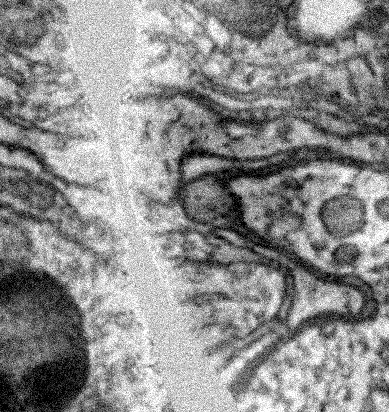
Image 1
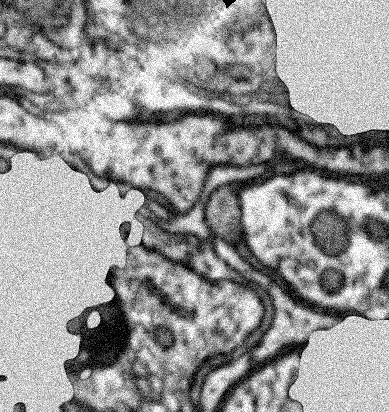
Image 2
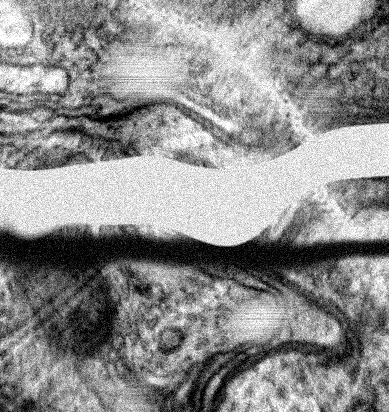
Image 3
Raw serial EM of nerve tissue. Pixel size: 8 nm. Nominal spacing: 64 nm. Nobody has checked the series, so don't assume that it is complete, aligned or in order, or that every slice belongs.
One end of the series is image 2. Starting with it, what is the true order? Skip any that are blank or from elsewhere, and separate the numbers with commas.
2, 1, 3

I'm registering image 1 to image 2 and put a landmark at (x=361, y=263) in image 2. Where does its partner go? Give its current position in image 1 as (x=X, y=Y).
(x=371, y=242)

